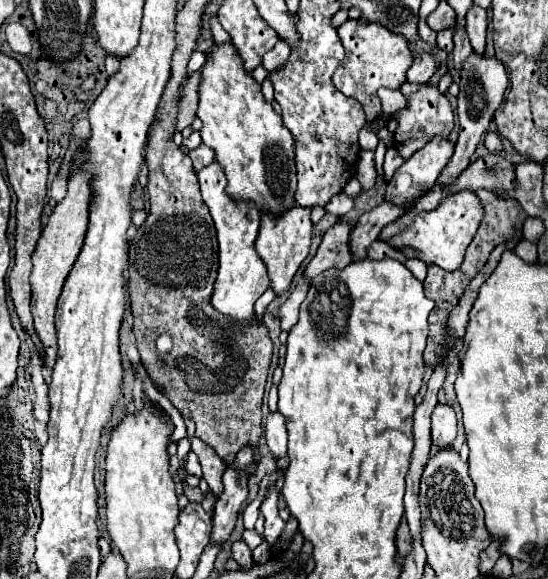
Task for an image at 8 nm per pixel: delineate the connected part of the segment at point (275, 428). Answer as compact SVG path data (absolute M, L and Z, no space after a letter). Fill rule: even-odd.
M276 411L270 413L266 419L266 427L264 427L264 435L266 435L266 445L272 453L272 457L278 461L282 457L286 457L288 451L288 435L286 435L286 425L284 425L284 417Z

